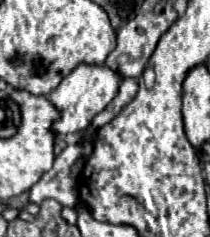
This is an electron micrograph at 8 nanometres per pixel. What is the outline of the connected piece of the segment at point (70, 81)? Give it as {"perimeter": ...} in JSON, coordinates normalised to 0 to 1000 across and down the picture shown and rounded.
{"perimeter":[[[410,270],[362,278],[286,346],[286,363],[229,397],[229,422],[286,473],[286,498],[248,523],[238,549],[257,565],[362,565],[362,557],[400,557],[438,523],[438,498],[457,481],[476,481],[533,430],[533,414],[562,388],[571,338],[581,329],[562,312],[543,312],[524,287],[505,287],[505,278],[410,278]]]}

